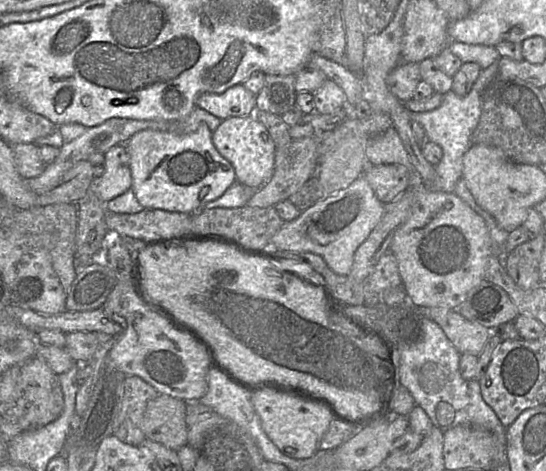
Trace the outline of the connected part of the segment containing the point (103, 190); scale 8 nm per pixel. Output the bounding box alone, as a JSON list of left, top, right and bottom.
[92,144,132,202]

